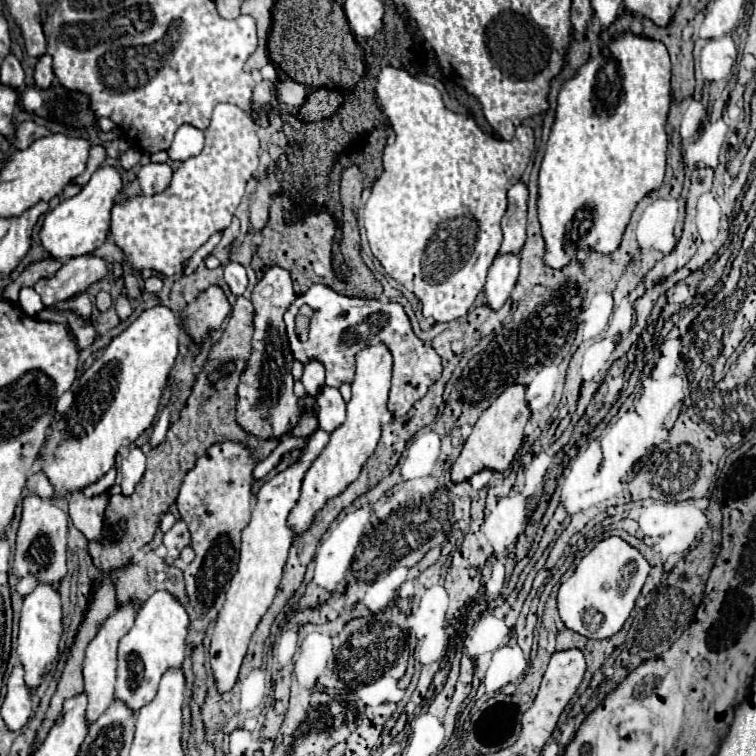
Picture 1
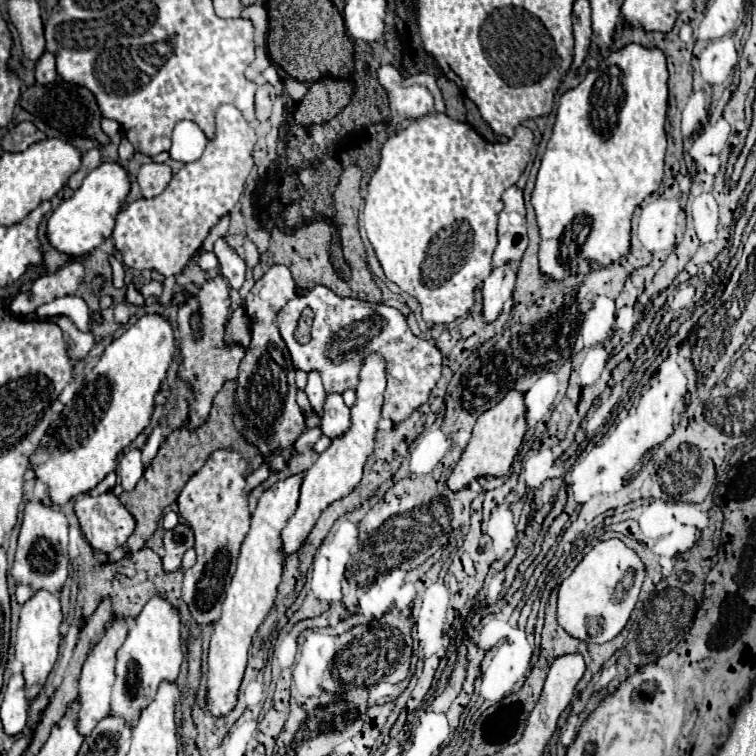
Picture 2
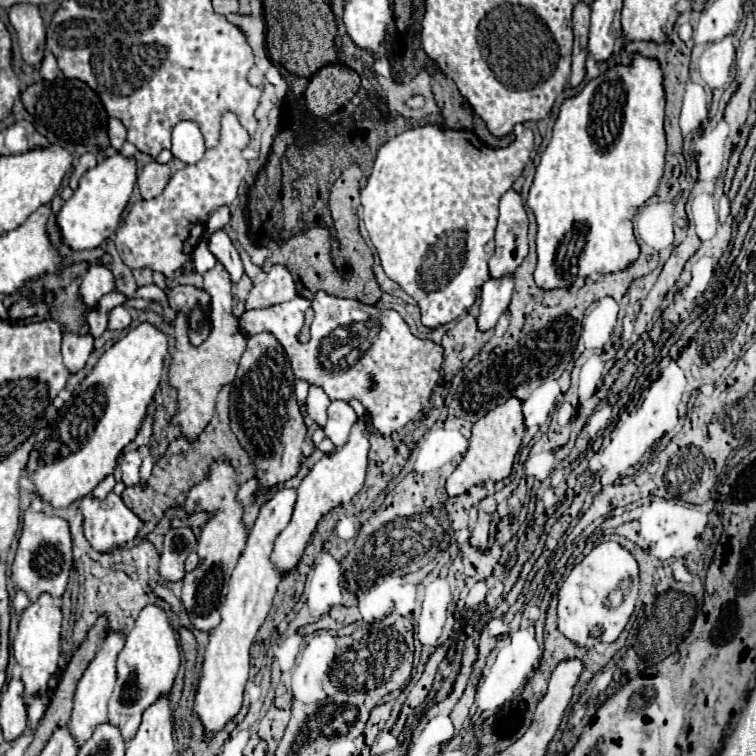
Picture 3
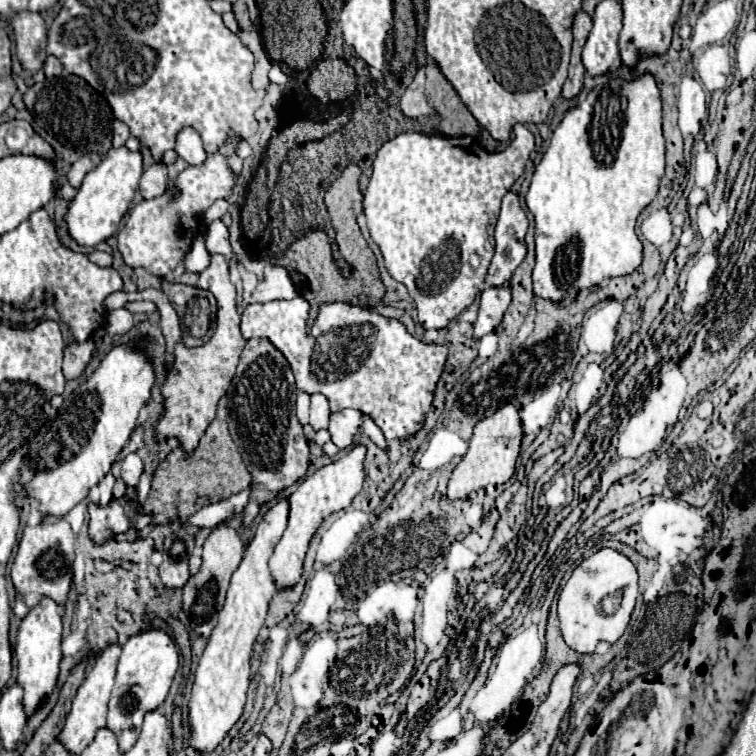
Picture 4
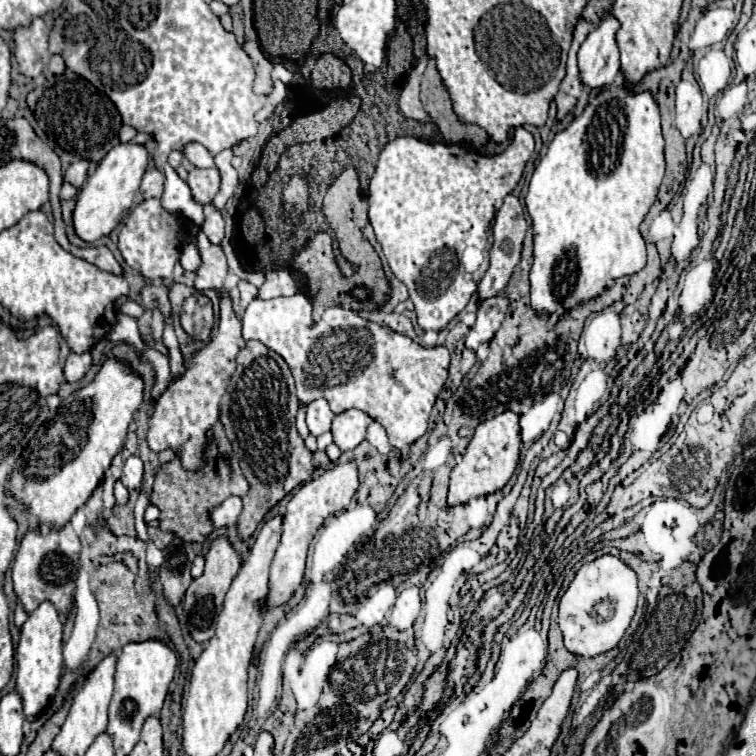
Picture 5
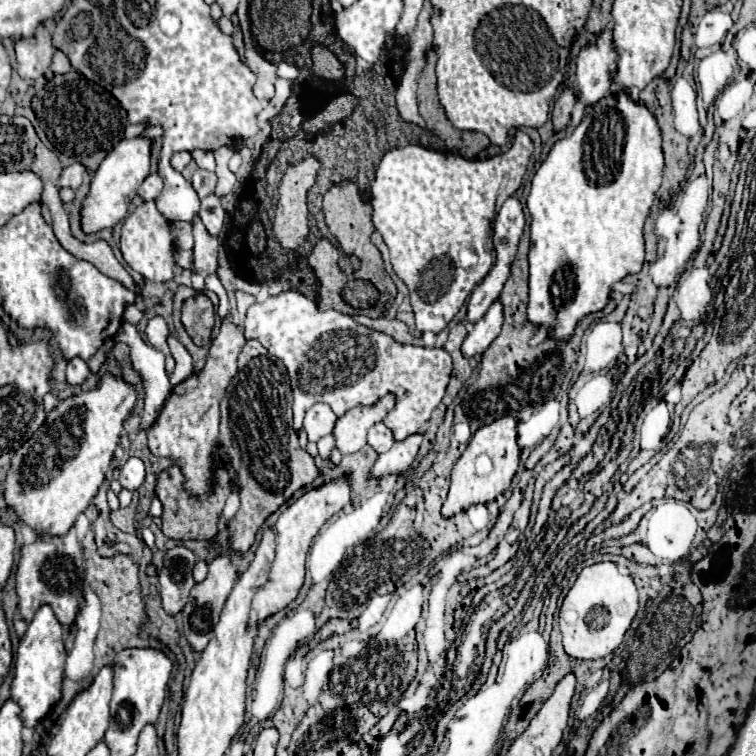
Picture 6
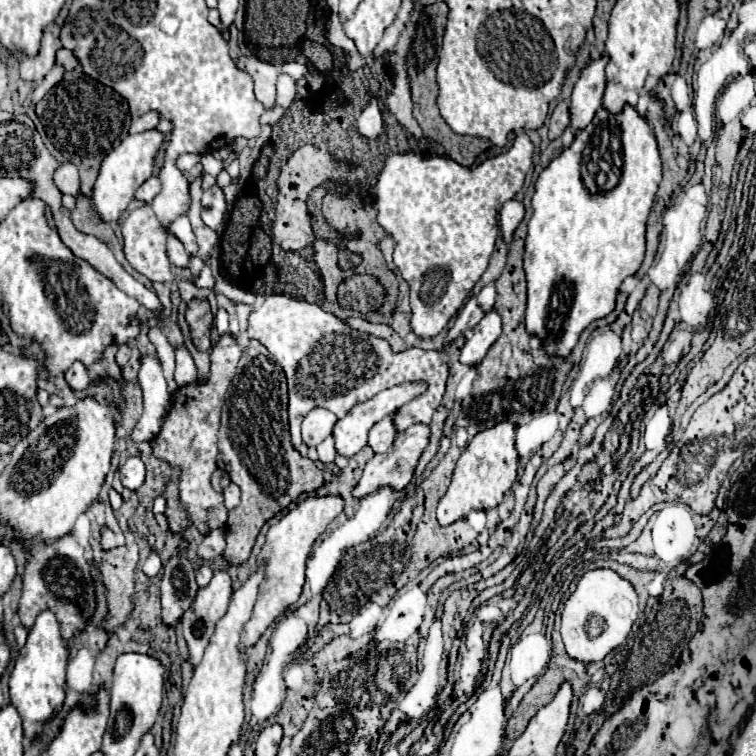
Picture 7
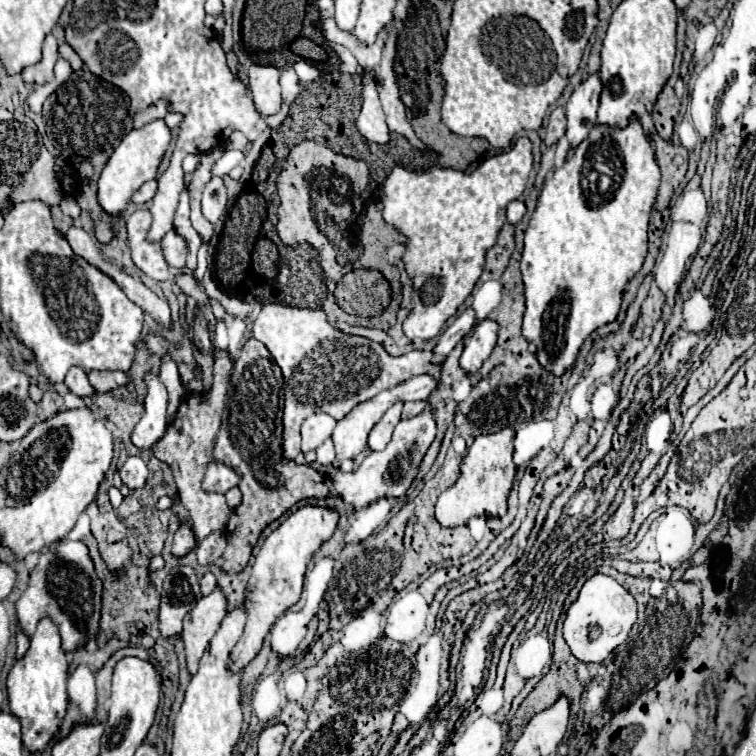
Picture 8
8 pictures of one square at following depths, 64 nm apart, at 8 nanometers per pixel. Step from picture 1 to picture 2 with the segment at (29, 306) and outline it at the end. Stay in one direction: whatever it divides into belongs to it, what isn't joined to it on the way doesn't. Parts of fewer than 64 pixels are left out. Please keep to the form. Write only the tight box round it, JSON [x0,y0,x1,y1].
[36,296,90,332]

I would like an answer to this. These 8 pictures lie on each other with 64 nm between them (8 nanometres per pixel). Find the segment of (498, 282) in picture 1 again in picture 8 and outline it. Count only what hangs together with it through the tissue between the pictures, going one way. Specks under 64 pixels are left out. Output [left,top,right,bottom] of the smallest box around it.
[460,320,498,374]

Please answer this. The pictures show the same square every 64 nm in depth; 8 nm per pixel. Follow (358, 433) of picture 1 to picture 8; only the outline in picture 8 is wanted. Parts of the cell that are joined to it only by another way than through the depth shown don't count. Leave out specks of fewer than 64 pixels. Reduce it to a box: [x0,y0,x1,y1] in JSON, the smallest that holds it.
[230,504,340,670]

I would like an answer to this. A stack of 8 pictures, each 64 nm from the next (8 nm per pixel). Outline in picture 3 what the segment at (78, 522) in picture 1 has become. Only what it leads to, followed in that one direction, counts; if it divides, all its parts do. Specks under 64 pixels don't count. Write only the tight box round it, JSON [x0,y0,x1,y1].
[80,492,142,552]

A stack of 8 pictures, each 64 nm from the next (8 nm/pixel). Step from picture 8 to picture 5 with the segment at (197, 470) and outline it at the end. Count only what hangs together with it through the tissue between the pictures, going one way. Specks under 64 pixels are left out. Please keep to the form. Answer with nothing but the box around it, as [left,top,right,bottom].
[148,232,244,468]

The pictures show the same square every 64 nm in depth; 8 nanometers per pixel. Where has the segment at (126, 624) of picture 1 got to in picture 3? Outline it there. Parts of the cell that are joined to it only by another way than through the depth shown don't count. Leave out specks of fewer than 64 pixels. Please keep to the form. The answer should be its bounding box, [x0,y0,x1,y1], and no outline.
[68,632,124,744]

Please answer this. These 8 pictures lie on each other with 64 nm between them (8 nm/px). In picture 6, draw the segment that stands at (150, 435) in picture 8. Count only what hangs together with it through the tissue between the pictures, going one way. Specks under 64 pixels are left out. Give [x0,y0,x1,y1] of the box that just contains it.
[114,322,170,428]

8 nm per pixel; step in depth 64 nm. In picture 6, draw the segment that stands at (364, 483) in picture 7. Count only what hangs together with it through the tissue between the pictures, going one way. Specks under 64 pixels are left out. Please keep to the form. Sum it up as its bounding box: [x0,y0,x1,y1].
[372,436,422,478]

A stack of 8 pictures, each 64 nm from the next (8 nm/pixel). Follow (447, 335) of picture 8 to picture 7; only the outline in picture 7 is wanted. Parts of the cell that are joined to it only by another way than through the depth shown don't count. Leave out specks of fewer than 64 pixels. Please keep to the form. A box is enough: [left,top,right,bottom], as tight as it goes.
[446,294,486,344]

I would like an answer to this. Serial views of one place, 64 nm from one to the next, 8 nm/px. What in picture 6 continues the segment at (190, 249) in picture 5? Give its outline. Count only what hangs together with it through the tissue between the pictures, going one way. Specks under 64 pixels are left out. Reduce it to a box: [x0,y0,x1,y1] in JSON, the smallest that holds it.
[174,248,194,268]

